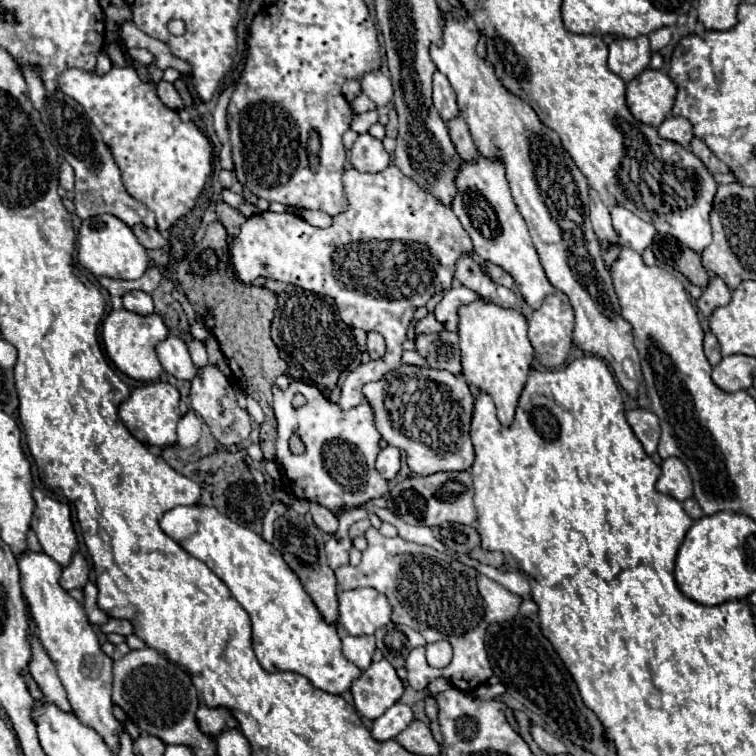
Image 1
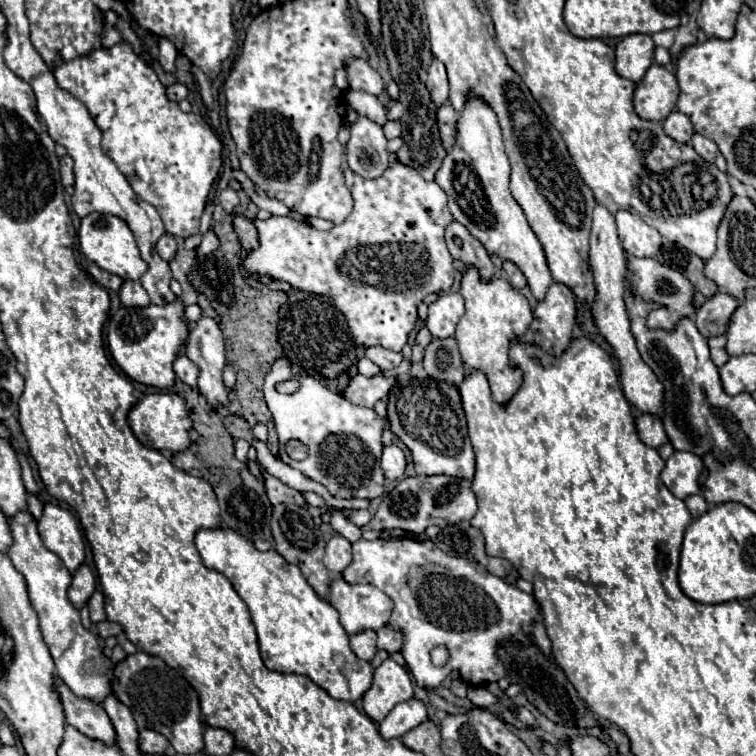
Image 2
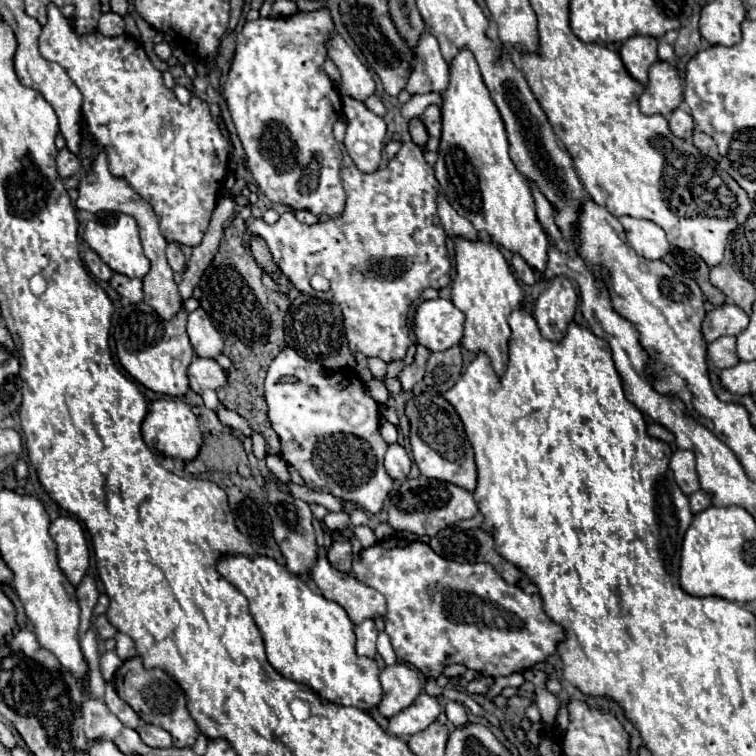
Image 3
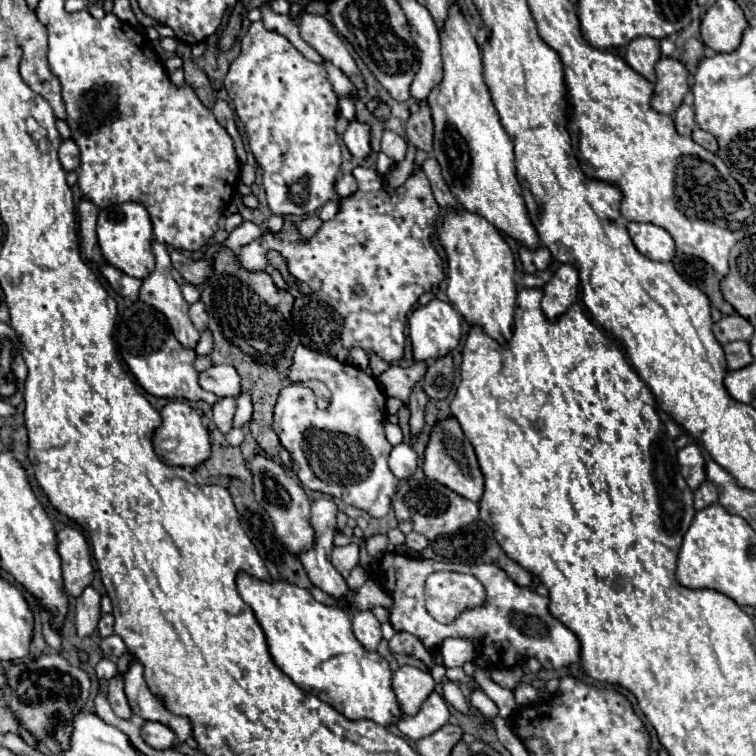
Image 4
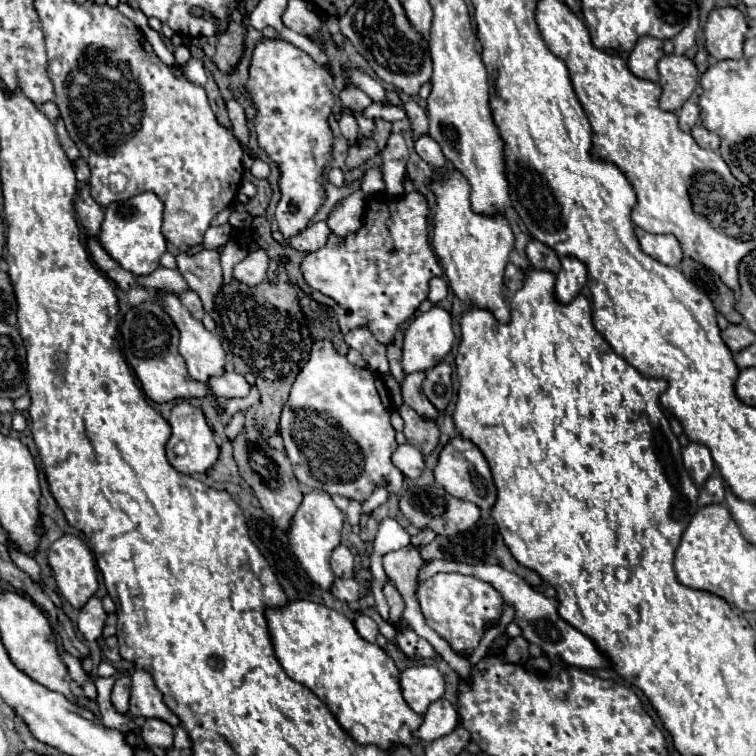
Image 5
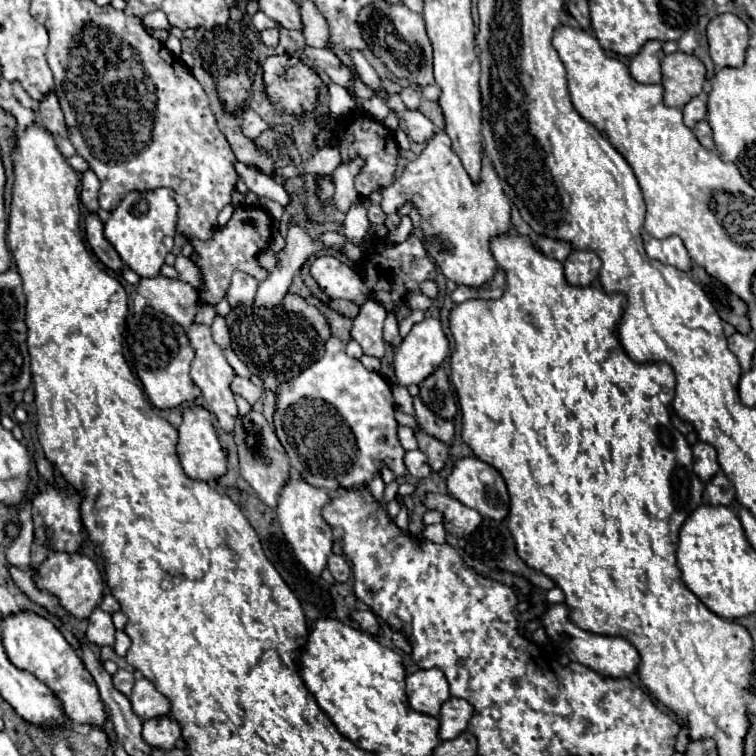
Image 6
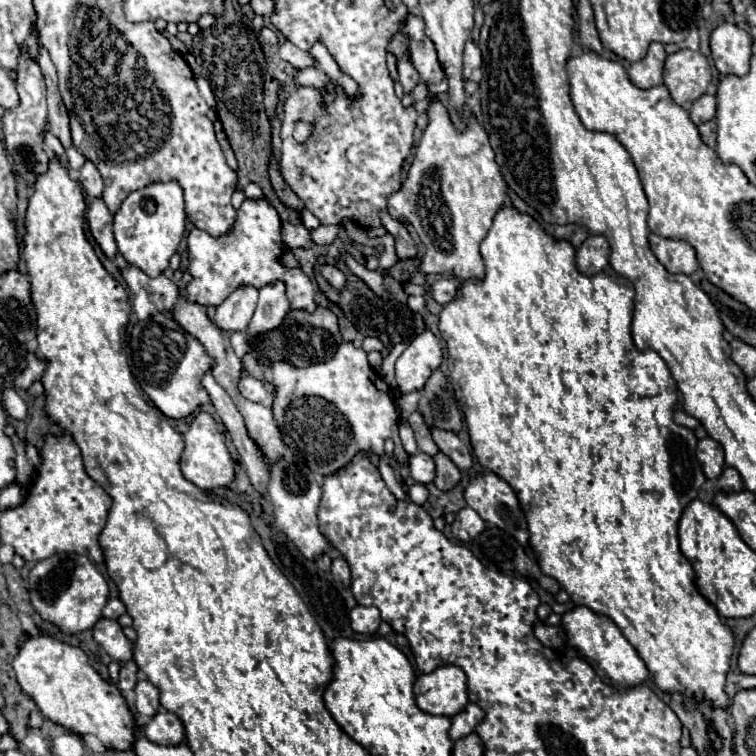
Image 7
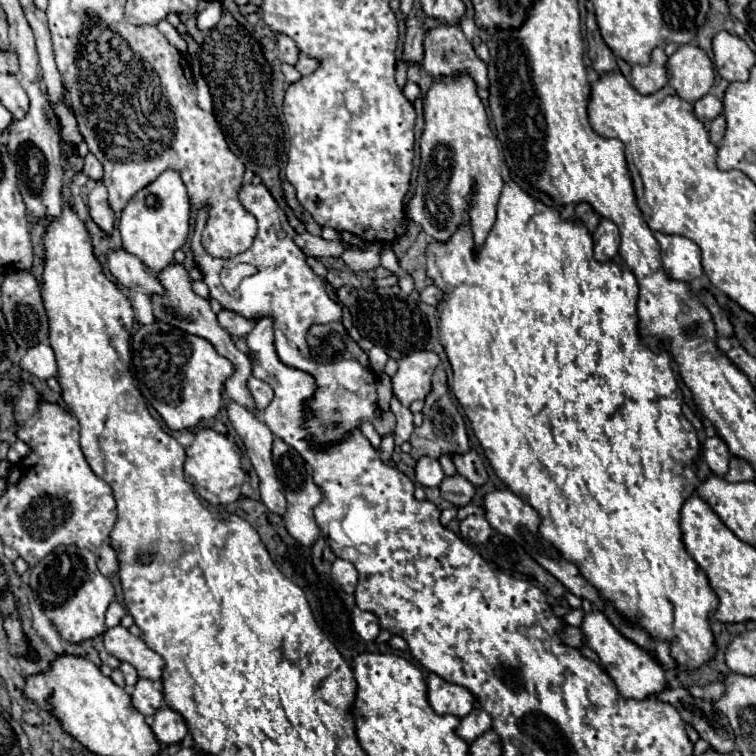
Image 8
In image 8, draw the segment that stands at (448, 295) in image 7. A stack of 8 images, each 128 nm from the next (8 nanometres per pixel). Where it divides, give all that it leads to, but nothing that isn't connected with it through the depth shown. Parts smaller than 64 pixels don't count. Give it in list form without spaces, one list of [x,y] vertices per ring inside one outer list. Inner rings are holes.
[[[434,284],[428,286],[428,288],[424,288],[424,290],[420,292],[420,300],[426,302],[426,304],[434,304],[434,306],[442,302],[442,296],[444,296],[442,290],[440,290],[438,286],[434,286]]]

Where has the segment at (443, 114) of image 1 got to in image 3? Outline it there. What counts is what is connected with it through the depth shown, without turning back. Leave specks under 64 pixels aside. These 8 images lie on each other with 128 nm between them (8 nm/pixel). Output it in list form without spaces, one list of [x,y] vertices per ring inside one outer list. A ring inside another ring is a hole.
[[[426,32],[418,44],[410,80],[404,92],[400,92],[398,100],[404,104],[414,94],[444,92],[446,88],[448,88],[448,64],[440,52],[440,46],[436,44],[436,38],[430,32]]]

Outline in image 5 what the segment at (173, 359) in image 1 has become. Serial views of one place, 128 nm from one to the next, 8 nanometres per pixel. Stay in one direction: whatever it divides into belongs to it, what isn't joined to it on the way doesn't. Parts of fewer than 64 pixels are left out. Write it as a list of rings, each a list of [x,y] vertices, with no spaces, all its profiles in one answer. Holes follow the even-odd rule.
[[[224,372],[222,376],[214,376],[208,380],[212,392],[216,396],[228,396],[228,398],[244,398],[250,392],[248,382],[242,374],[236,372]]]

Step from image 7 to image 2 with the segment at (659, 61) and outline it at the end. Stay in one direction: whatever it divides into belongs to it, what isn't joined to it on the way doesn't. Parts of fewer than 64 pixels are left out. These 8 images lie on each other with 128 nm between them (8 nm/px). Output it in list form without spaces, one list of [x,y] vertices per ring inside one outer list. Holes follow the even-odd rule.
[[[630,34],[622,38],[616,44],[616,72],[630,82],[640,82],[654,62],[654,48],[652,36],[648,34]]]

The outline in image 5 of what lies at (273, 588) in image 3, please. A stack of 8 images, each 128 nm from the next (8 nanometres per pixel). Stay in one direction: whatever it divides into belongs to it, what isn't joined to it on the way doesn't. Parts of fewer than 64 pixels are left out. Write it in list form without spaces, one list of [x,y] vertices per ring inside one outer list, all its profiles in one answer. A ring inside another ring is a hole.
[[[292,600],[286,602],[286,606],[282,608],[266,608],[264,616],[268,622],[274,654],[284,672],[302,686],[308,686],[320,700],[324,700],[324,704],[328,704],[342,728],[356,742],[376,744],[380,748],[390,748],[392,744],[416,744],[410,732],[420,726],[422,718],[416,712],[412,712],[412,708],[408,708],[408,704],[402,698],[398,668],[378,644],[370,644],[364,638],[360,638],[354,624],[344,614],[310,600]]]

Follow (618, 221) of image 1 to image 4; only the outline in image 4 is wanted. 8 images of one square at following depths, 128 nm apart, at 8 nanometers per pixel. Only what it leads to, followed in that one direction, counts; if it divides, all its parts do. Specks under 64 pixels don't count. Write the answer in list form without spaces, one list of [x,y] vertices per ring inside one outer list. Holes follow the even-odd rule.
[[[628,222],[628,234],[640,254],[650,260],[668,262],[674,258],[674,240],[672,236],[656,226],[656,224],[642,224],[642,222]]]

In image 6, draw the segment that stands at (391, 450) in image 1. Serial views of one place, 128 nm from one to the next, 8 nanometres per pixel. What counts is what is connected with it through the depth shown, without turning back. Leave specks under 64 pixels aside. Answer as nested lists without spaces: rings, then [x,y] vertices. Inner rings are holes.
[[[420,450],[406,452],[406,454],[404,454],[404,466],[406,466],[406,470],[408,470],[414,478],[426,478],[426,476],[430,476],[430,472],[432,472],[432,468],[428,466],[428,460],[426,460],[424,452],[420,452]]]

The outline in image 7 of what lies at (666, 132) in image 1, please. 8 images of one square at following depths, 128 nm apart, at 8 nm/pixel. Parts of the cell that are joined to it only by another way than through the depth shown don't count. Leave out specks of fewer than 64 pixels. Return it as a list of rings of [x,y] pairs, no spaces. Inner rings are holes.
[[[710,94],[700,96],[698,100],[694,100],[694,102],[692,102],[692,106],[690,106],[688,114],[690,114],[690,120],[692,120],[696,126],[698,126],[698,124],[702,124],[702,122],[712,120],[712,118],[714,118],[714,114],[716,114],[716,98],[714,98],[714,96],[710,96]]]

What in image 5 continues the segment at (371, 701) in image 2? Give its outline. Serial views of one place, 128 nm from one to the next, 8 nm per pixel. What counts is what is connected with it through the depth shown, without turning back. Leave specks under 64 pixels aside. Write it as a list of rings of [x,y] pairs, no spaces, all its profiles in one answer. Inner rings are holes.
[[[410,666],[400,672],[400,688],[404,686],[404,700],[416,712],[424,714],[428,704],[442,698],[444,694],[444,678],[434,666]]]

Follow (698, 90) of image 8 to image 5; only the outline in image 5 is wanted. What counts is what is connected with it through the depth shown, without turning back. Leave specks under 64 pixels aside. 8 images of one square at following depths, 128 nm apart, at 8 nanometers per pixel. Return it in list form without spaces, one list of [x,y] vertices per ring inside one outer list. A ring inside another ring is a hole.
[[[670,54],[658,62],[658,72],[662,88],[660,108],[666,112],[678,112],[698,84],[698,70],[690,58]]]

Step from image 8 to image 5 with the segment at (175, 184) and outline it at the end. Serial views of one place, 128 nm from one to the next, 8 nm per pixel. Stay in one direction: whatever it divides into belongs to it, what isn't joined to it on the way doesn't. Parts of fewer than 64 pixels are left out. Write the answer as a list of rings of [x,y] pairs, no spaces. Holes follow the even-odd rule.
[[[152,192],[132,196],[122,202],[114,202],[104,212],[104,222],[100,230],[102,248],[128,272],[134,276],[148,276],[160,266],[160,256],[166,252],[166,240],[160,232],[162,228],[164,204]]]

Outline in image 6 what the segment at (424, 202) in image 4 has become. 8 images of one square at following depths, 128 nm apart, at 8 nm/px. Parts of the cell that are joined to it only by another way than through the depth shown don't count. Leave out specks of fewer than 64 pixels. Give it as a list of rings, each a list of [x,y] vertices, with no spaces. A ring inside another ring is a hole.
[[[410,234],[404,242],[388,242],[386,238],[376,236],[370,252],[362,258],[360,270],[350,268],[334,256],[318,256],[310,264],[310,274],[318,282],[320,290],[326,292],[330,298],[346,298],[358,306],[372,298],[382,304],[388,314],[394,314],[398,304],[410,292],[420,292],[420,284],[424,280],[434,280],[438,272],[434,262],[428,258],[422,240],[416,234]],[[236,270],[232,274],[232,282],[230,282],[230,288],[228,288],[228,302],[232,306],[252,304],[254,296],[256,296],[256,286],[258,286],[258,280],[254,276]]]

